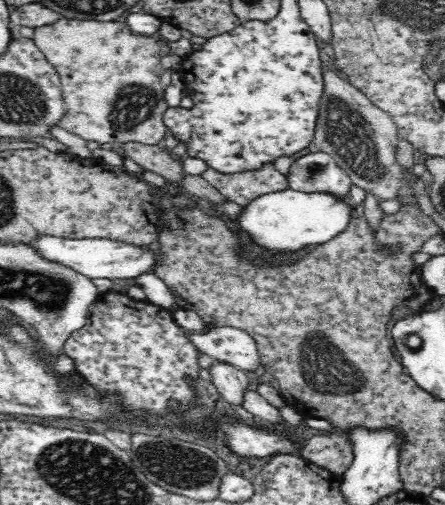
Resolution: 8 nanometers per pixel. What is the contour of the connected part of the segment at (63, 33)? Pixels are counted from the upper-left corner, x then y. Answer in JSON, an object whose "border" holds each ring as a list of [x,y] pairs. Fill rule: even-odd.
{"border":[[[65,20],[37,28],[35,44],[49,58],[49,64],[57,68],[63,82],[63,94],[67,104],[67,116],[63,122],[63,130],[77,134],[81,138],[95,140],[99,144],[105,142],[137,142],[145,146],[163,146],[167,138],[167,130],[163,126],[163,114],[169,108],[165,102],[165,88],[161,84],[161,74],[165,72],[161,66],[161,46],[151,36],[133,34],[127,24],[121,22],[93,22],[93,20]]]}

